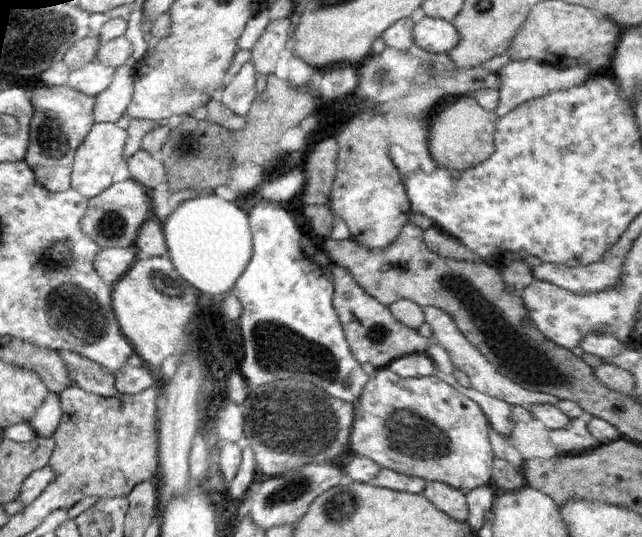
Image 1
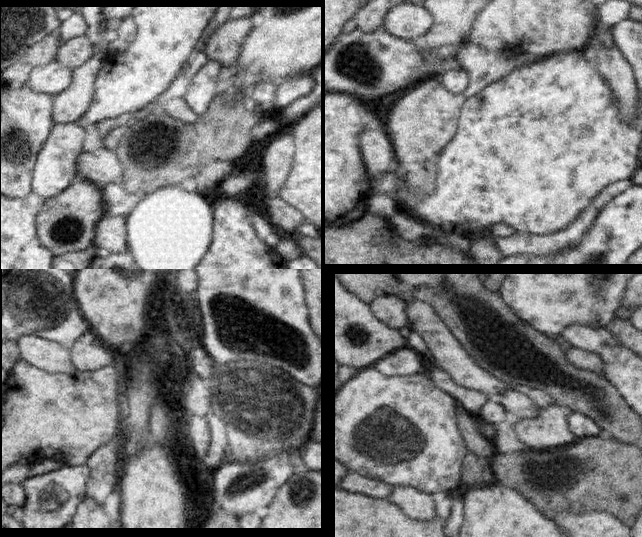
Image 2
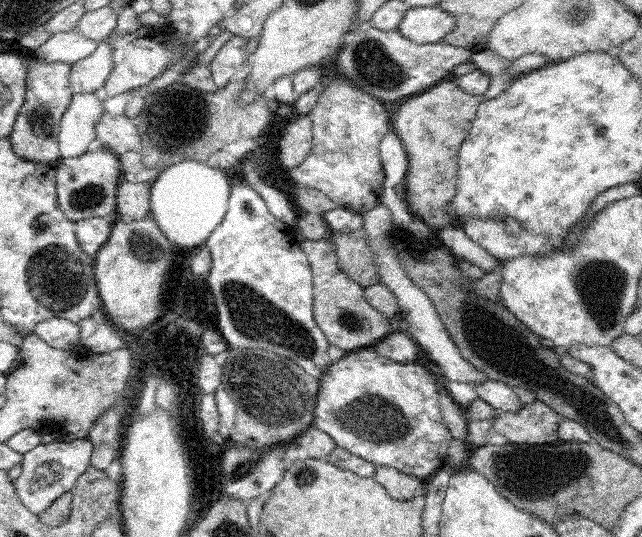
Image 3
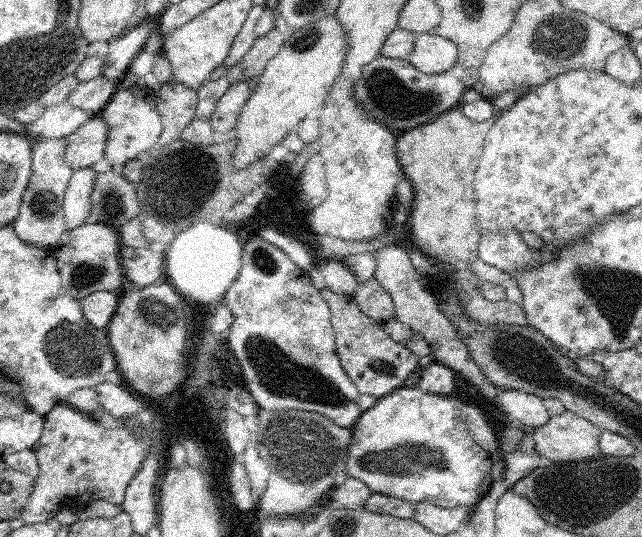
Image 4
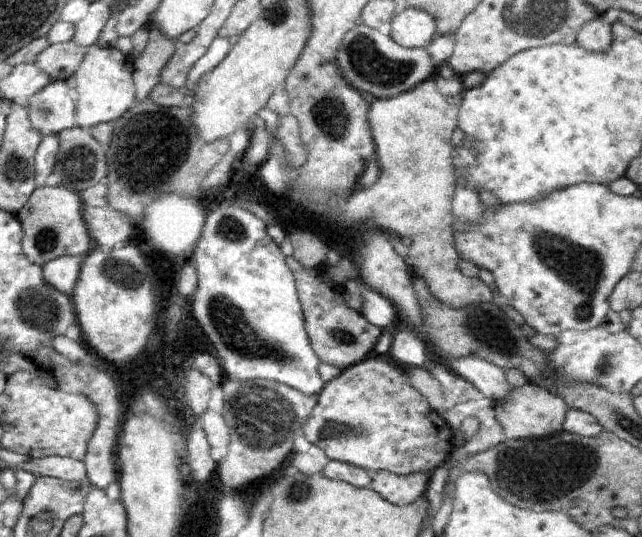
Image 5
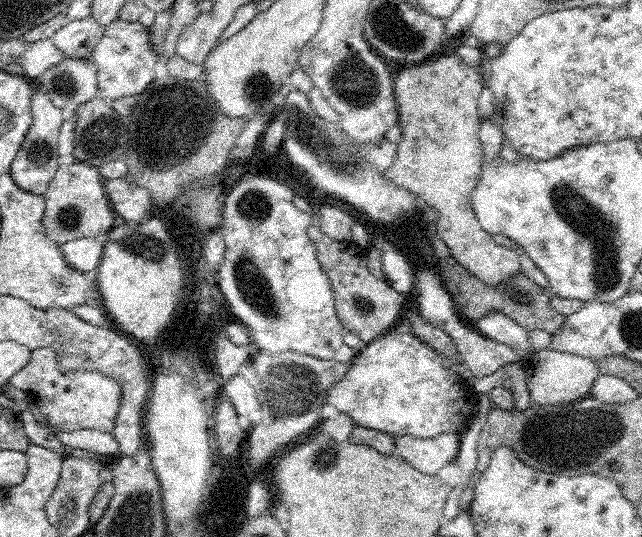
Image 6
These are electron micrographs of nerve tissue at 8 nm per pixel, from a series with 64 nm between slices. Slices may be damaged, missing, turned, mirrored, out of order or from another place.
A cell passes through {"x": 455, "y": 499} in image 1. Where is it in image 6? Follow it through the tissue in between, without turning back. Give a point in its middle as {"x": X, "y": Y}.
{"x": 430, "y": 456}

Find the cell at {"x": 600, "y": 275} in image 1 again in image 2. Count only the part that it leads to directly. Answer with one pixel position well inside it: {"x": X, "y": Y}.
{"x": 531, "y": 244}

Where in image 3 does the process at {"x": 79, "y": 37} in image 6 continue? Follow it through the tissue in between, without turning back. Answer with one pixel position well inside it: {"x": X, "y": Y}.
{"x": 97, "y": 25}

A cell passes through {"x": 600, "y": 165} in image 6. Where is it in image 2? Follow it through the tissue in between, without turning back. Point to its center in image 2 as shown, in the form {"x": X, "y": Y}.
{"x": 589, "y": 291}

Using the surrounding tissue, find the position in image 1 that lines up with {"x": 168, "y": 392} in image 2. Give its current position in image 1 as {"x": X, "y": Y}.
{"x": 207, "y": 417}

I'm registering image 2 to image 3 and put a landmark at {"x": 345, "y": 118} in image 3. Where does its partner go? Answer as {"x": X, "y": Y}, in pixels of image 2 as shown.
{"x": 331, "y": 119}

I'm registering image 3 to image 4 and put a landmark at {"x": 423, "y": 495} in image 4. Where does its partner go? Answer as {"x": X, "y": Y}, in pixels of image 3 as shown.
{"x": 382, "y": 455}

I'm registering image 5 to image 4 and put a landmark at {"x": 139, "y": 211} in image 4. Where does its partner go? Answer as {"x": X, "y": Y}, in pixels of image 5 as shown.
{"x": 109, "y": 172}

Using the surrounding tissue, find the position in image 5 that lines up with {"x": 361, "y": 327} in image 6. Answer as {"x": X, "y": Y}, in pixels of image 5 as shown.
{"x": 333, "y": 358}

